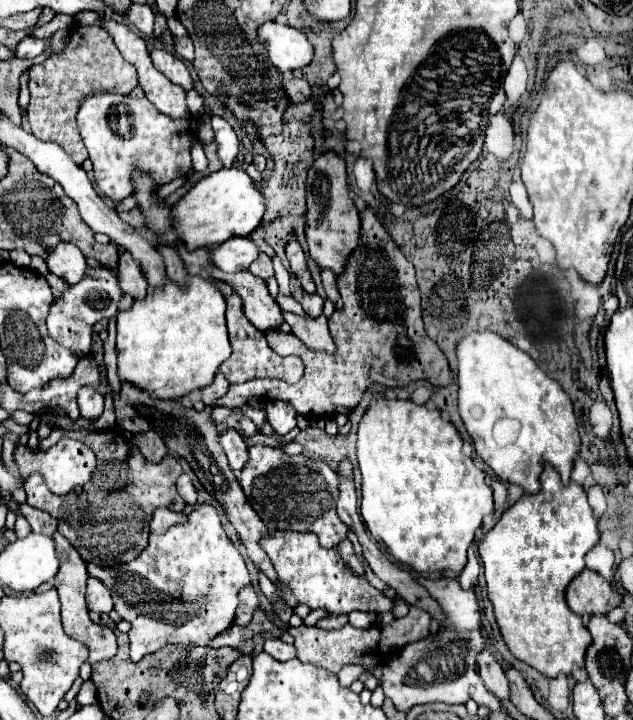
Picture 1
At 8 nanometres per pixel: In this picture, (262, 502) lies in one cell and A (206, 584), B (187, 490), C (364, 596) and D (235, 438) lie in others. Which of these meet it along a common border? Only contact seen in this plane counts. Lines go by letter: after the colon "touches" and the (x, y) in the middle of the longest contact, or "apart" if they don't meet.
A: apart
B: apart
C: touches (305, 531)
D: touches (245, 462)

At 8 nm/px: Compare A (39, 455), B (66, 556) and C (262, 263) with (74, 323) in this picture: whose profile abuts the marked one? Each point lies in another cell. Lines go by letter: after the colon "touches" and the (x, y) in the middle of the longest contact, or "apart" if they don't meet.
A: apart
B: apart
C: apart

